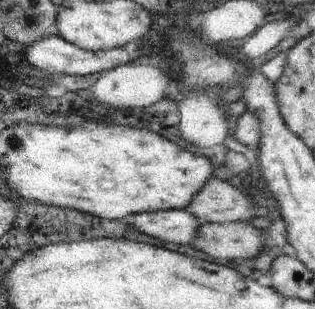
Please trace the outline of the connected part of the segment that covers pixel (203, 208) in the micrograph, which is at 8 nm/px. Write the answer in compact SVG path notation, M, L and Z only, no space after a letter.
M211 176L207 183L193 196L187 211L201 224L237 223L253 219L253 201L247 199L235 186Z

